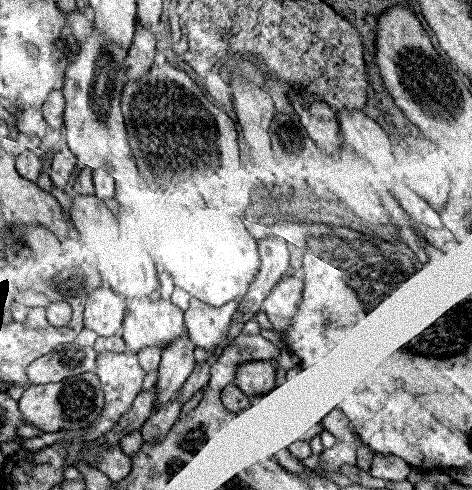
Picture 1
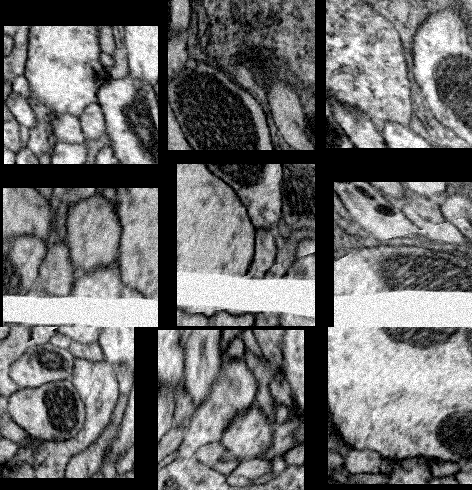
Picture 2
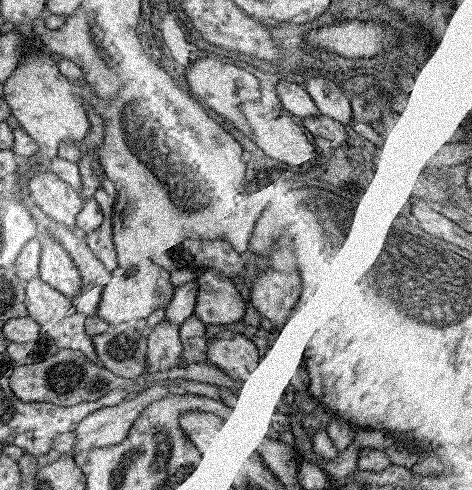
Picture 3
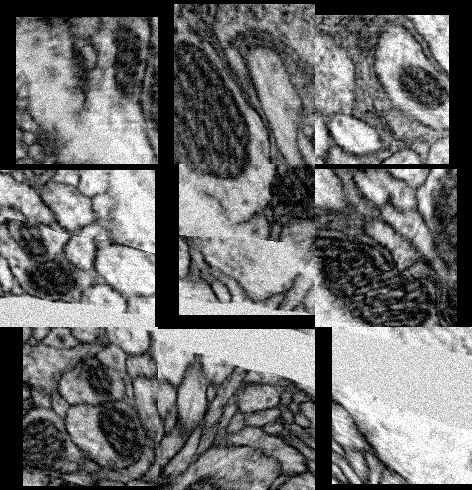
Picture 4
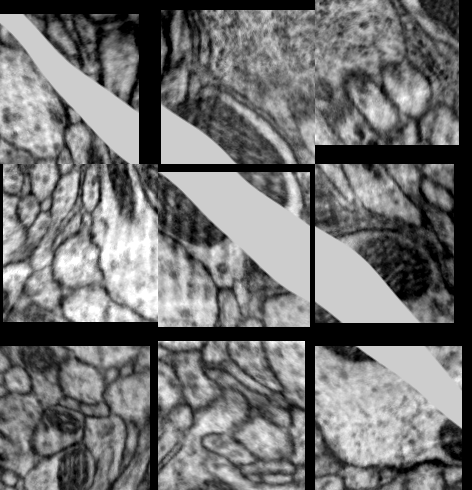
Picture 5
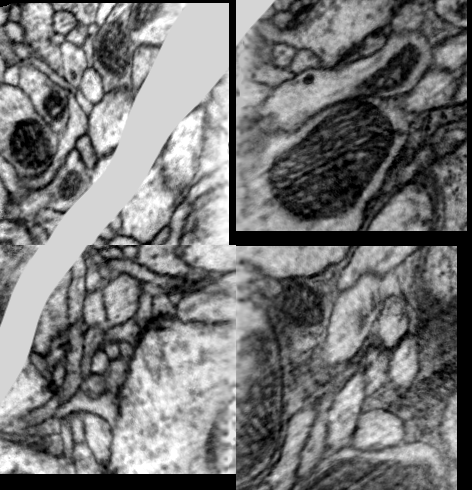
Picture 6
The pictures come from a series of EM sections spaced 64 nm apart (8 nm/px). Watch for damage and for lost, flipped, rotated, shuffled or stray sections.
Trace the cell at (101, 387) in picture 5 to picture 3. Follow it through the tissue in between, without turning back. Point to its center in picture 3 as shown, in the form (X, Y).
(50, 310)

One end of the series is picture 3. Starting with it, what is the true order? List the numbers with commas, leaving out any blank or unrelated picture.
3, 6, 4, 1, 2, 5

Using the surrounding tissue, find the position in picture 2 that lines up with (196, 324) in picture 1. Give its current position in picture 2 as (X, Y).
(185, 341)

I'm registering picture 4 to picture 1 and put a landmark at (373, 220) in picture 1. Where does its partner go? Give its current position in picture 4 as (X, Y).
(353, 228)

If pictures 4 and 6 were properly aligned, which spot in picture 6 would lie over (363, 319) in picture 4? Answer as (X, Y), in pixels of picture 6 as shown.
(215, 429)

